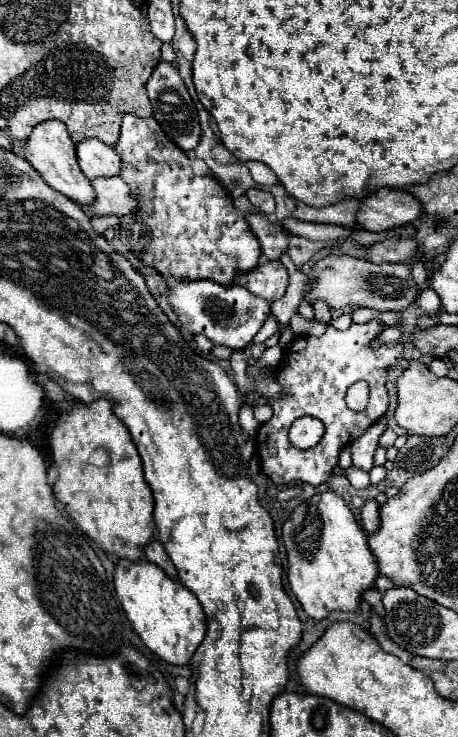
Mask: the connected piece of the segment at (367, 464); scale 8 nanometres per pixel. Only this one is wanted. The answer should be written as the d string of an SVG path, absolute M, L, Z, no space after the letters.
M381 417L375 425L371 425L371 429L367 429L367 433L363 433L363 437L359 437L351 443L351 461L353 461L355 469L371 471L373 453L377 449L377 439L379 439L379 433L383 433L385 425L387 425L387 419Z

